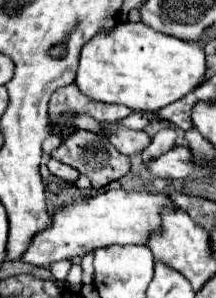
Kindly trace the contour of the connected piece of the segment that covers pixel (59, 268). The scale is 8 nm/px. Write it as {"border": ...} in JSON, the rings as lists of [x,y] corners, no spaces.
{"border":[[[62,259],[62,261],[58,261],[58,263],[54,263],[52,267],[50,267],[50,271],[52,271],[52,275],[54,275],[54,279],[66,279],[68,277],[68,271],[70,271],[70,267],[72,267],[72,261],[70,259]]]}

